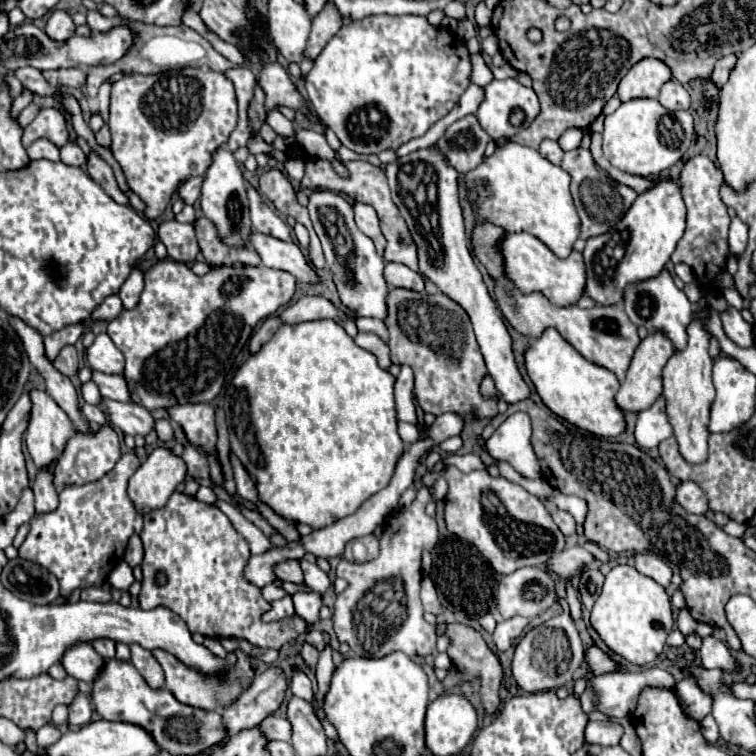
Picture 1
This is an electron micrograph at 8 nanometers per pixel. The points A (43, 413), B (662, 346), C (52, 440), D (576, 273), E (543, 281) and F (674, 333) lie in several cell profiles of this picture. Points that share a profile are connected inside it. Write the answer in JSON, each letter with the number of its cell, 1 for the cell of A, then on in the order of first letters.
{"A":1,"B":2,"C":1,"D":3,"E":3,"F":4}

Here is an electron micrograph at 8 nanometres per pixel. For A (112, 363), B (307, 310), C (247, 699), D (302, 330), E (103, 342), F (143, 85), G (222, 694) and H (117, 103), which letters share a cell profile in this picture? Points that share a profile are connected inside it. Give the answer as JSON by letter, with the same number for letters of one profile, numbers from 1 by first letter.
{"A":1,"B":2,"C":3,"D":4,"E":1,"F":5,"G":6,"H":5}

